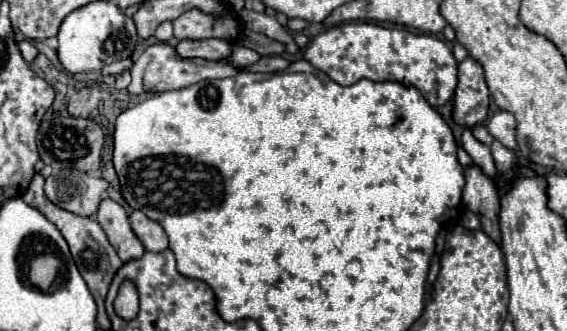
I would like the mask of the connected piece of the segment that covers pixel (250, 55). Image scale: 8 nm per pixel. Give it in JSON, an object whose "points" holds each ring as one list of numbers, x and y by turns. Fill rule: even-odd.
{"points":[[237,46,237,50,233,50,233,54,231,54,227,60,229,60,231,64,235,64,237,68,243,68,243,66,251,66,251,64,255,64,259,58,263,58,263,56,257,54,255,50]]}

